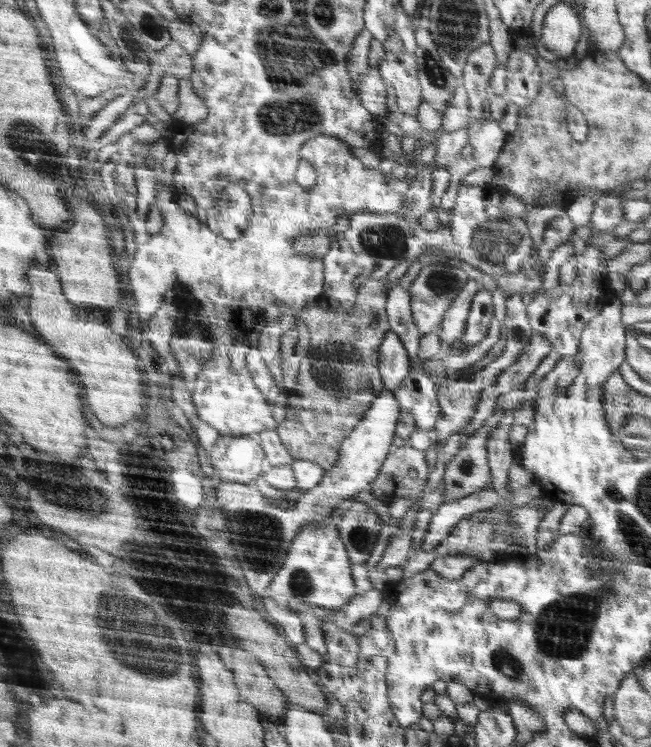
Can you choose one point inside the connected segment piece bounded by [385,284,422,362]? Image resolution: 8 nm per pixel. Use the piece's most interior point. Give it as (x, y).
(398, 307)

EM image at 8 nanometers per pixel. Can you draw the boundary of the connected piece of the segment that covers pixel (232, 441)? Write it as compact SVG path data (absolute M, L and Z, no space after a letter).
M250 435L224 436L212 448L212 464L224 482L250 482L260 476L264 452Z

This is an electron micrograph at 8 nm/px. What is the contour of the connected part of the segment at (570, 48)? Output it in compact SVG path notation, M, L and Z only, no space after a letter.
M560 1L550 7L542 26L541 44L557 58L570 58L575 52L582 34L582 24L578 14Z

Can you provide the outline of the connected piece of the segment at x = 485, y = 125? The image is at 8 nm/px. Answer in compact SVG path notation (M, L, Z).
M488 112L485 113L480 127L476 130L478 131L474 133L474 137L469 139L469 145L472 147L471 157L480 167L492 167L496 157L501 154L507 132L500 128L499 121L492 119Z

